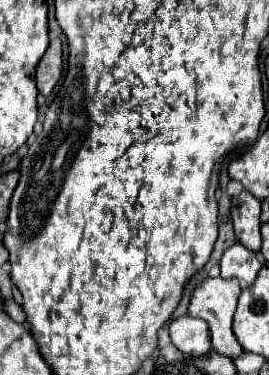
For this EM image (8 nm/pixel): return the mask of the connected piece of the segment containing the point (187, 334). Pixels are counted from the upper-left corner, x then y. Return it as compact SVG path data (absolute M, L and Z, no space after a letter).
M191 315L173 319L169 321L169 333L171 333L173 345L187 355L199 357L211 351L211 335L203 319L197 319Z

